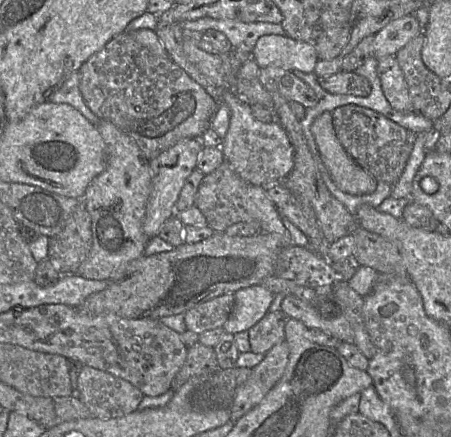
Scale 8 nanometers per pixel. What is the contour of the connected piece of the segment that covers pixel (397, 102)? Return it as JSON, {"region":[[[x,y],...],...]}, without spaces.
{"region":[[[396,56],[380,58],[377,73],[382,91],[391,107],[401,112],[413,112],[408,86]]]}

